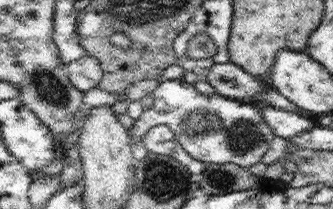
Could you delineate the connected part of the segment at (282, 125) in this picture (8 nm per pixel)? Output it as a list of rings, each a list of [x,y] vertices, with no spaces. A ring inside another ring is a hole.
[[[260,103],[260,111],[262,111],[262,119],[269,125],[270,130],[281,138],[290,139],[315,127],[309,118],[276,108],[269,103]]]

